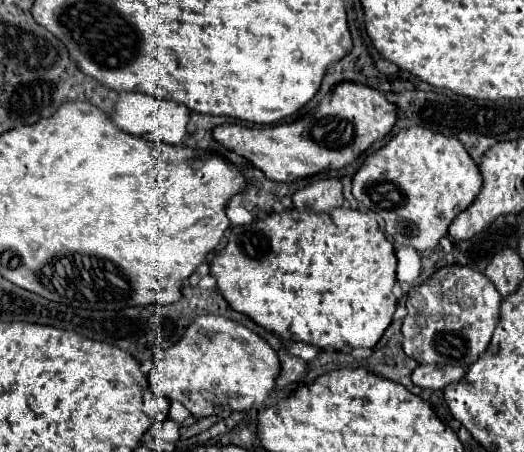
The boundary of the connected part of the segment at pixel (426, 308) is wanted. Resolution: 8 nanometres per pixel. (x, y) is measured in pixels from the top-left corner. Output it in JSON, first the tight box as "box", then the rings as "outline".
{"box":[401,265,501,367],"outline":[[[463,265],[441,267],[421,285],[409,289],[401,347],[417,363],[467,367],[485,353],[497,327],[499,305],[501,295],[483,273]]]}

